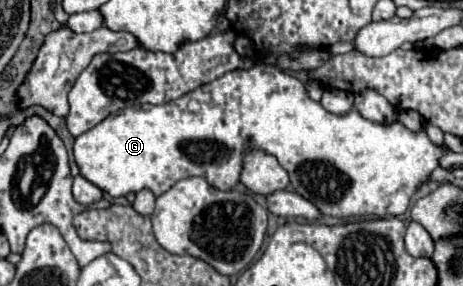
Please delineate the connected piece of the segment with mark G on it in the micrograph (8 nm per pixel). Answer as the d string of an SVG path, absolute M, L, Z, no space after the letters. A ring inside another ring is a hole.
M254 65L246 71L230 71L166 105L124 107L108 115L102 123L76 137L74 161L80 167L80 175L110 197L126 197L128 193L138 193L142 189L150 189L154 197L160 197L184 177L204 177L220 191L234 189L240 181L244 151L250 151L252 147L278 159L288 171L290 183L298 195L312 201L324 215L340 219L402 215L416 189L438 167L438 159L446 153L442 147L434 145L424 131L408 131L398 121L392 125L370 123L356 109L342 117L328 113L320 103L308 97L306 85L296 77L274 65ZM192 101L198 101L198 111L190 109Z

